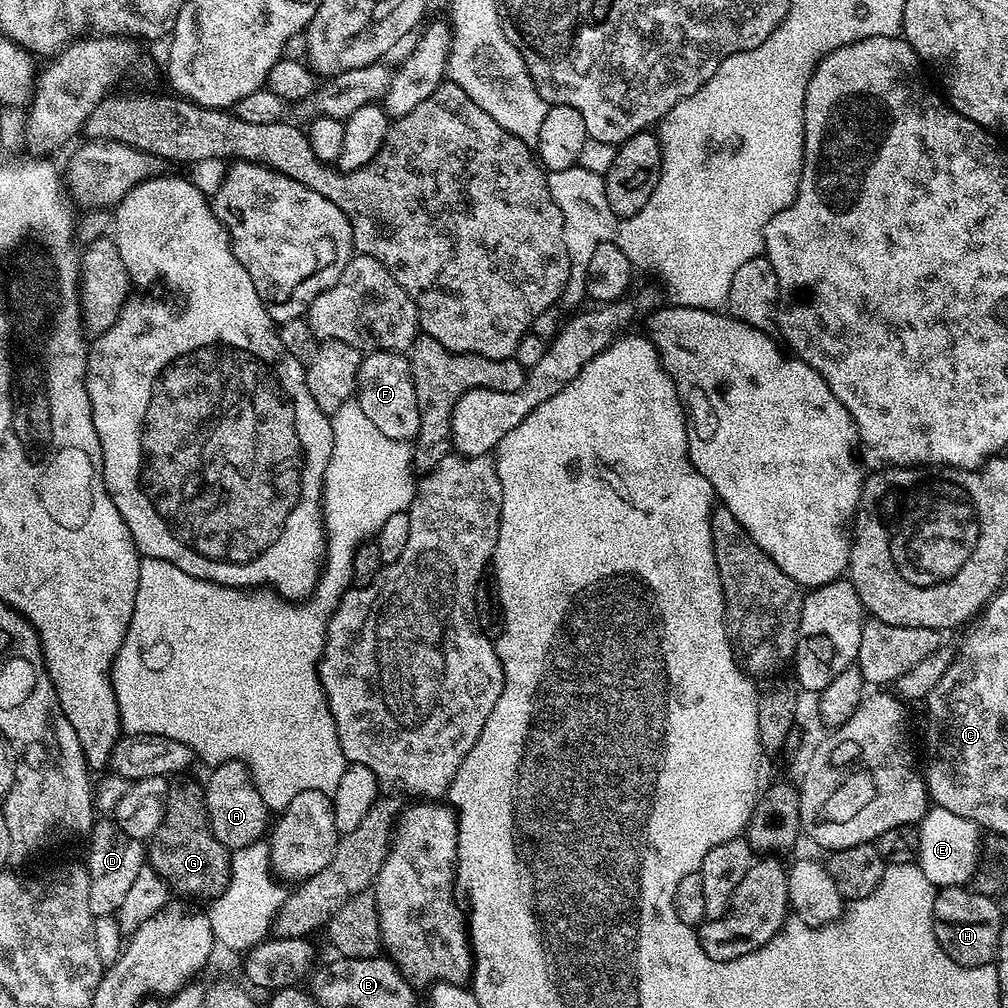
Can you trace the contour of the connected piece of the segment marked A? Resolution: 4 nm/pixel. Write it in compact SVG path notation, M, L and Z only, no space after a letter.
M231 760L215 765L209 772L212 773L204 784L204 801L214 838L229 850L257 843L269 831L270 809L262 802L262 794L258 794L248 767L241 760Z

